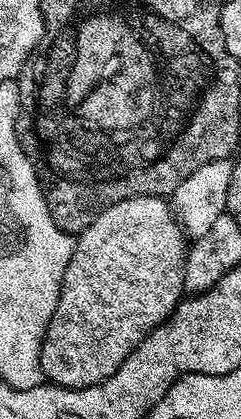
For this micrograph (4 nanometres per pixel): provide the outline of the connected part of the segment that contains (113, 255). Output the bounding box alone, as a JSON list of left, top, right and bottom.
[39,196,186,390]

